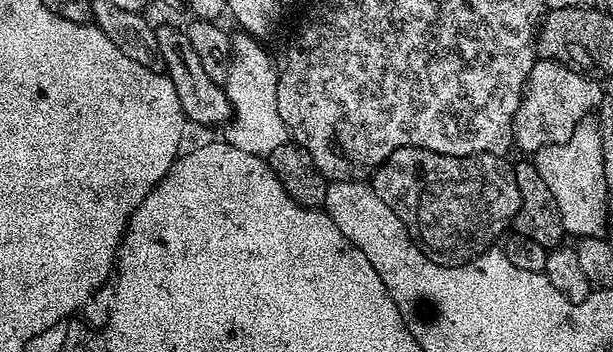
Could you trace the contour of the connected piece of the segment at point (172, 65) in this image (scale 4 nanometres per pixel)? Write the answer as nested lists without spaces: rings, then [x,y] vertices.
[[[158,25],[155,28],[156,43],[162,56],[162,69],[170,79],[170,88],[178,96],[178,108],[181,116],[186,117],[194,125],[218,125],[231,120],[230,100],[223,86],[212,83],[204,72],[200,58],[192,43],[188,43],[188,35],[174,25]]]

